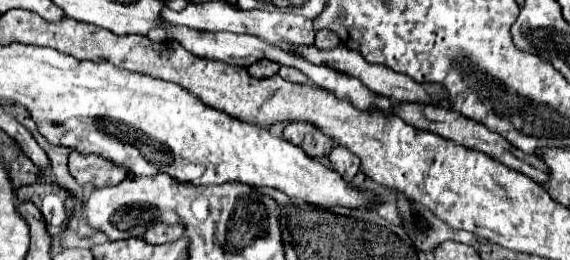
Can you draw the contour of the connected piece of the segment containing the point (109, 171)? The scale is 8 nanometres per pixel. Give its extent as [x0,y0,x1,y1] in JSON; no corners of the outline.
[68,150,126,188]

